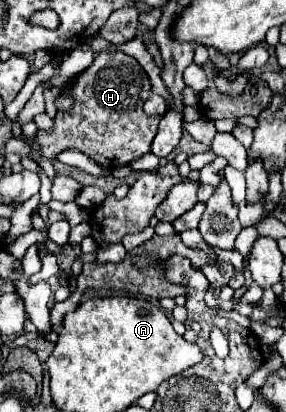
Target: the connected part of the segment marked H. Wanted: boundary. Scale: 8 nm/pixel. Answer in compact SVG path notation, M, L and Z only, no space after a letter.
M123 51L99 53L93 65L83 71L71 87L71 97L75 99L73 111L57 113L53 131L37 131L33 141L39 145L45 159L59 155L63 149L79 149L109 171L119 165L129 165L149 153L151 141L157 133L159 117L147 117L141 113L143 99L147 99L149 93L149 77L133 57Z

